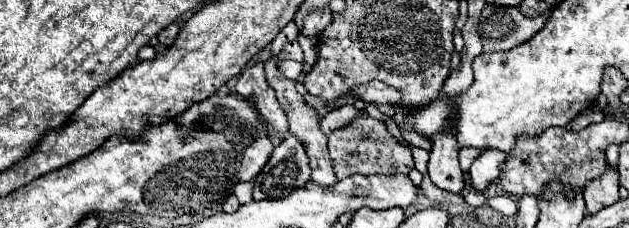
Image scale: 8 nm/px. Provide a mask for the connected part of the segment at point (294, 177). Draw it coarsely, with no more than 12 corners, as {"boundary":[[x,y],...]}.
{"boundary":[[288,136],[254,178],[254,200],[276,200],[310,180],[304,144]]}

